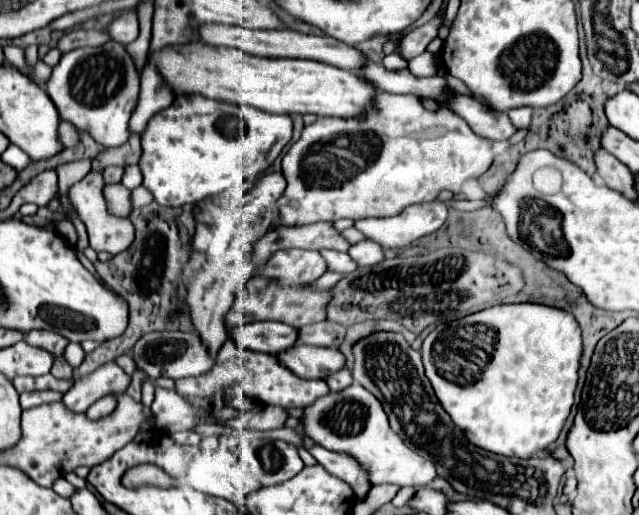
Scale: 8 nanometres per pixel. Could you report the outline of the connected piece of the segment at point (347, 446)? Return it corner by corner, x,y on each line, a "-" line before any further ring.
352,383
342,391
330,391
326,397
318,397
314,405
304,409
302,425
306,437
316,445
354,457
368,473
370,485
396,483
400,487
424,487
436,477
434,463
404,445
404,441
390,429
382,403
358,383

